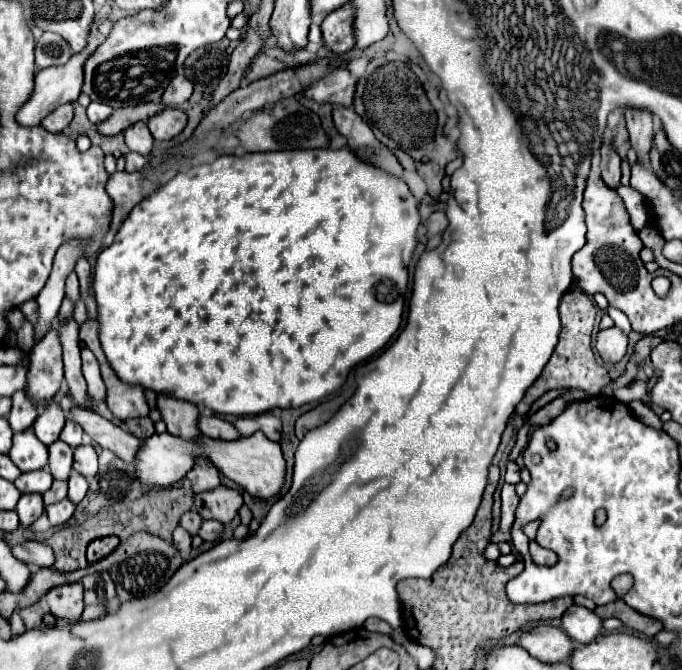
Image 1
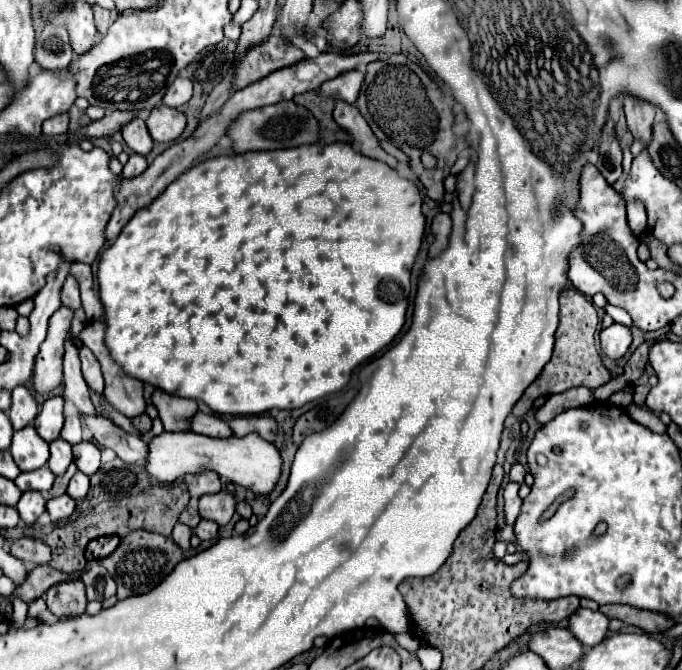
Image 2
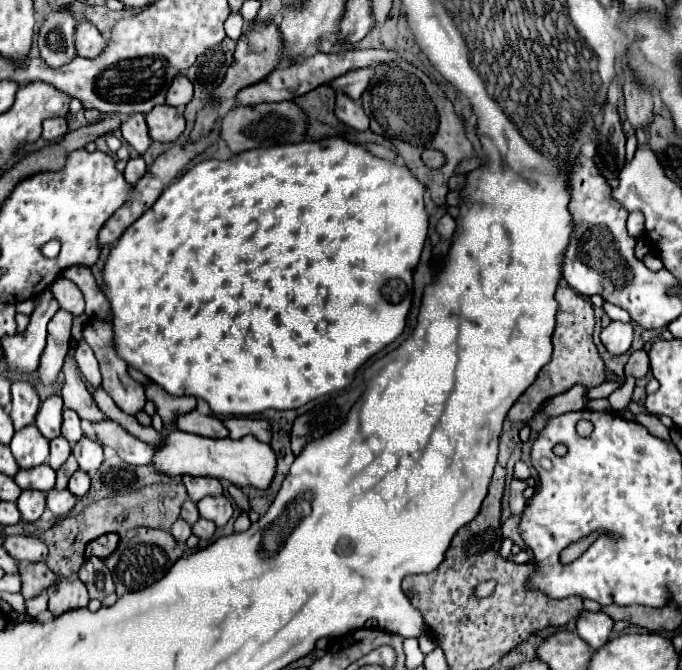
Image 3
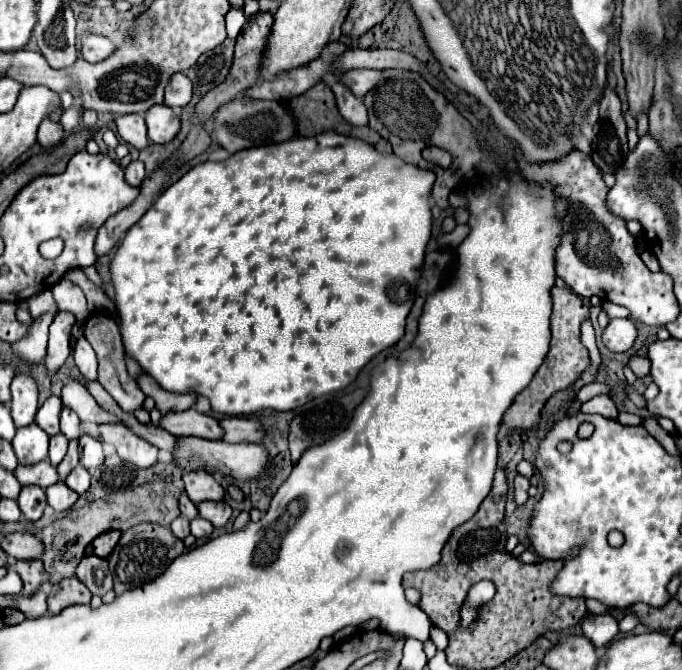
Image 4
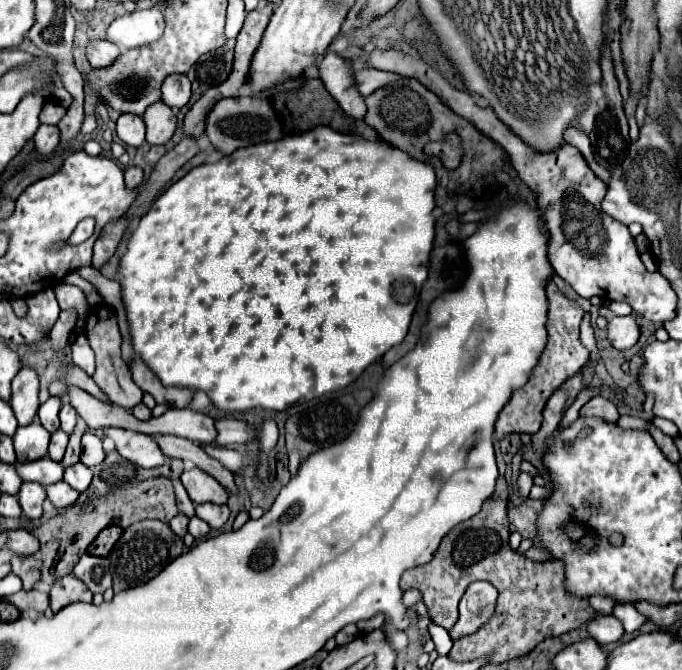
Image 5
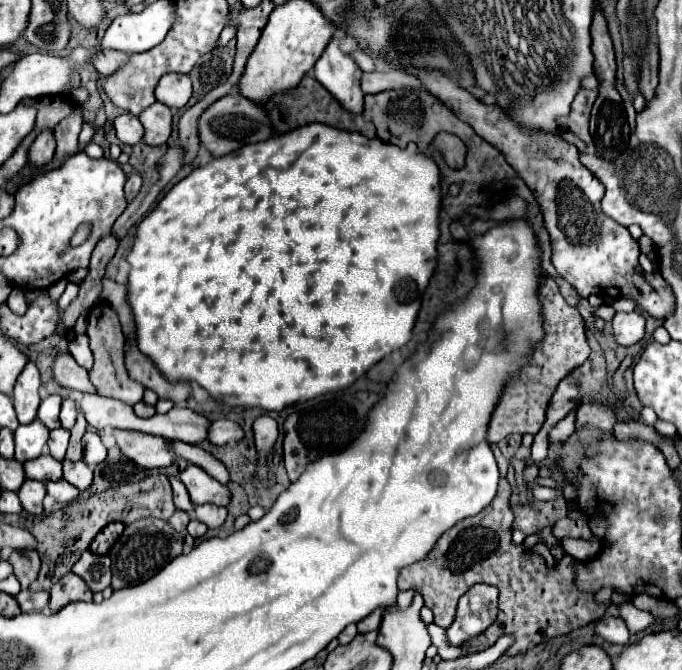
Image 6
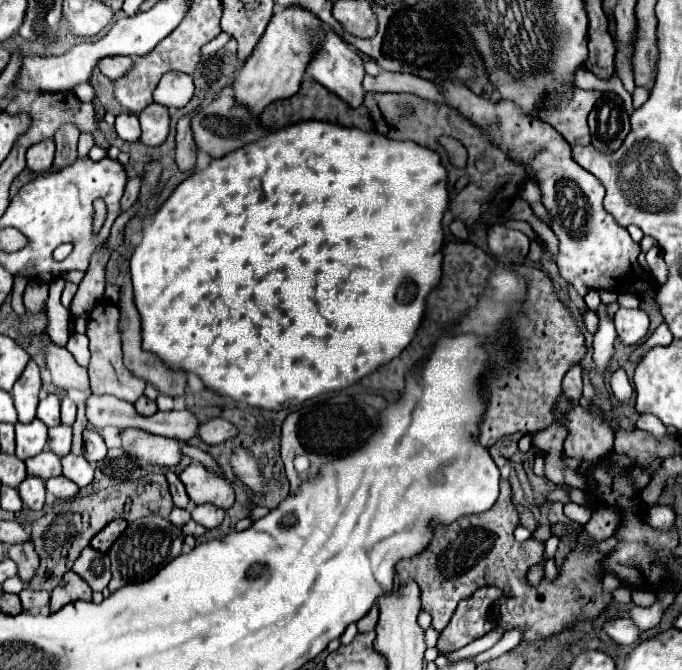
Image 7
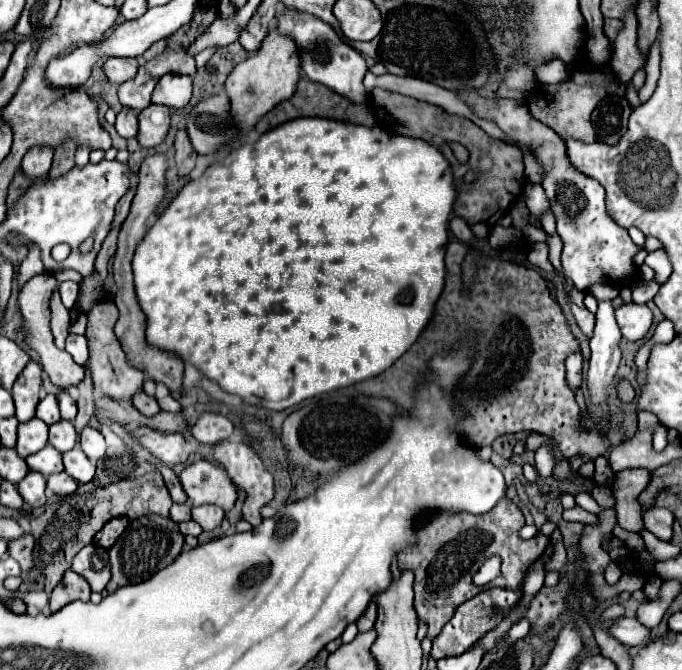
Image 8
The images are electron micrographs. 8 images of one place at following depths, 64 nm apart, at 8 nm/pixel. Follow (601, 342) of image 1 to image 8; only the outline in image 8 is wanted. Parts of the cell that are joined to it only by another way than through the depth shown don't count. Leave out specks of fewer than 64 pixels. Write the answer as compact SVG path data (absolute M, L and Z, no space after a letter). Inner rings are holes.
M624 304L616 310L616 320L622 330L622 336L630 342L636 342L646 336L652 326L652 312L646 304Z

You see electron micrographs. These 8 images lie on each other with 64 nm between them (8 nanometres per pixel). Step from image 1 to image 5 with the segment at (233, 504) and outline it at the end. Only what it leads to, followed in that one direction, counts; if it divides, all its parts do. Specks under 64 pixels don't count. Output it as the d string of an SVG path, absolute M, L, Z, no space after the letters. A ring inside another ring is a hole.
M200 504L196 506L196 516L204 522L210 524L210 528L222 528L224 522L228 520L228 506L218 506L218 504Z

